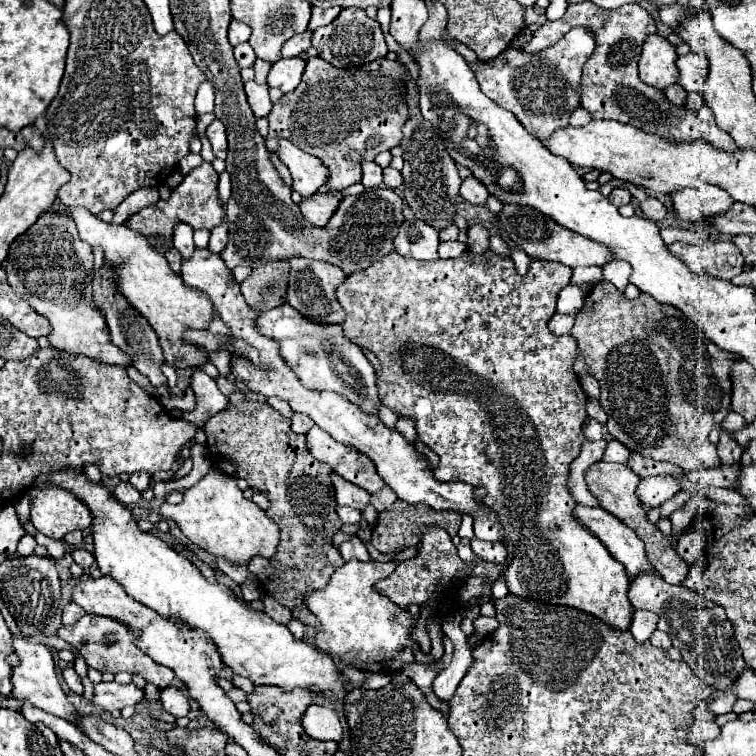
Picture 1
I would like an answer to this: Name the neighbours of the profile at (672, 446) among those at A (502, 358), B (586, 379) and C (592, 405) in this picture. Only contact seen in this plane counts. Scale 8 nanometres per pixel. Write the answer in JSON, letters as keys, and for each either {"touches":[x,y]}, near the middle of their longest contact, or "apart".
{"A":{"touches":[575,340]},"B":{"touches":[596,379]},"C":{"touches":[603,410]}}

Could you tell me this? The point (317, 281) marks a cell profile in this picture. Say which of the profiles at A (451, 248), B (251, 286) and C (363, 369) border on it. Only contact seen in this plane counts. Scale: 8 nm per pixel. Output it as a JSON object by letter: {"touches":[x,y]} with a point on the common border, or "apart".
{"A":"apart","B":{"touches":[287,281]},"C":{"touches":[311,319]}}

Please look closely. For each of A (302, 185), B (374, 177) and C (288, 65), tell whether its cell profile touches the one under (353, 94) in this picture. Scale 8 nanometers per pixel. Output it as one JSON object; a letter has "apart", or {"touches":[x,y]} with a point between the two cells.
{"A":{"touches":[307,152]},"B":{"touches":[361,172]},"C":{"touches":[300,81]}}

